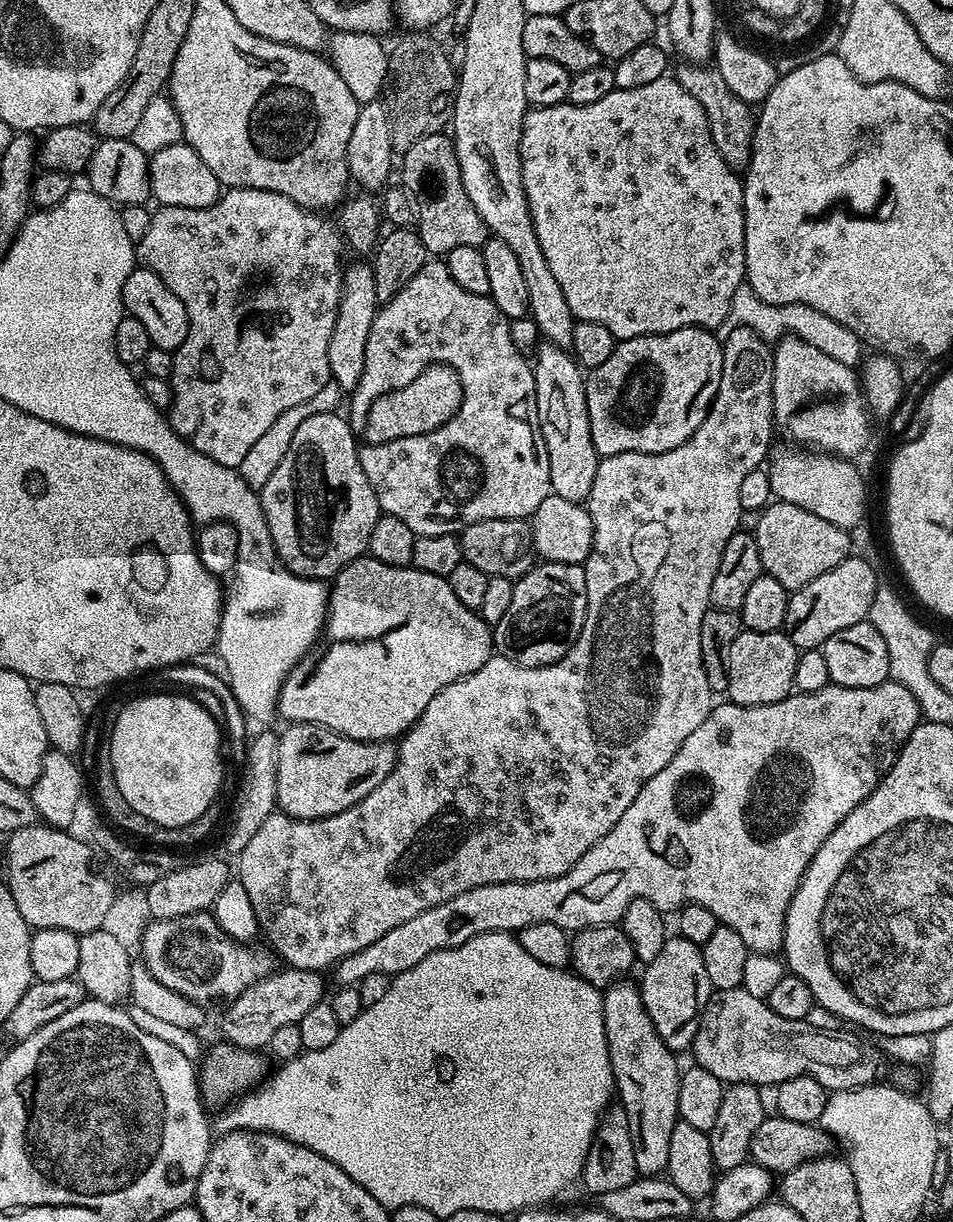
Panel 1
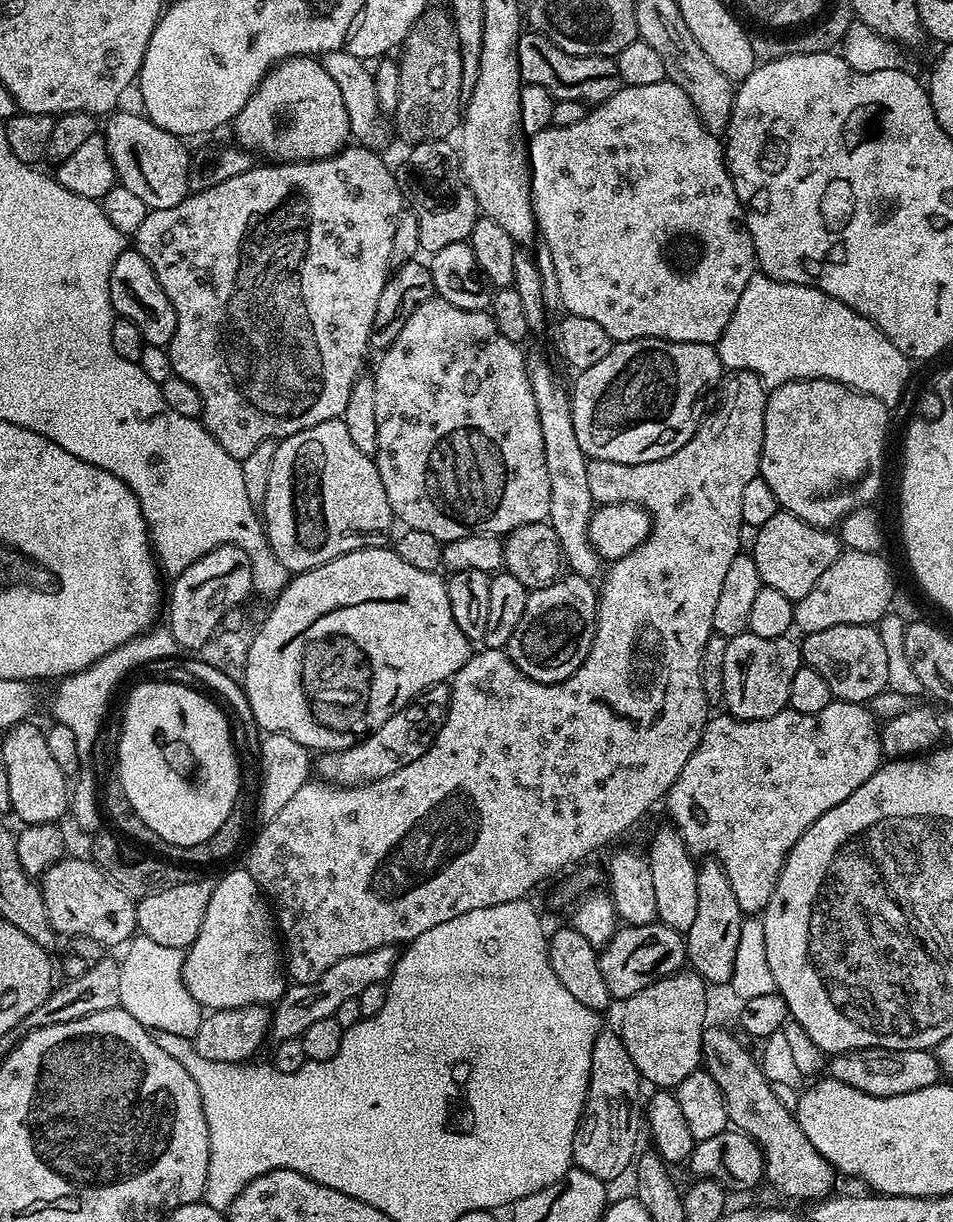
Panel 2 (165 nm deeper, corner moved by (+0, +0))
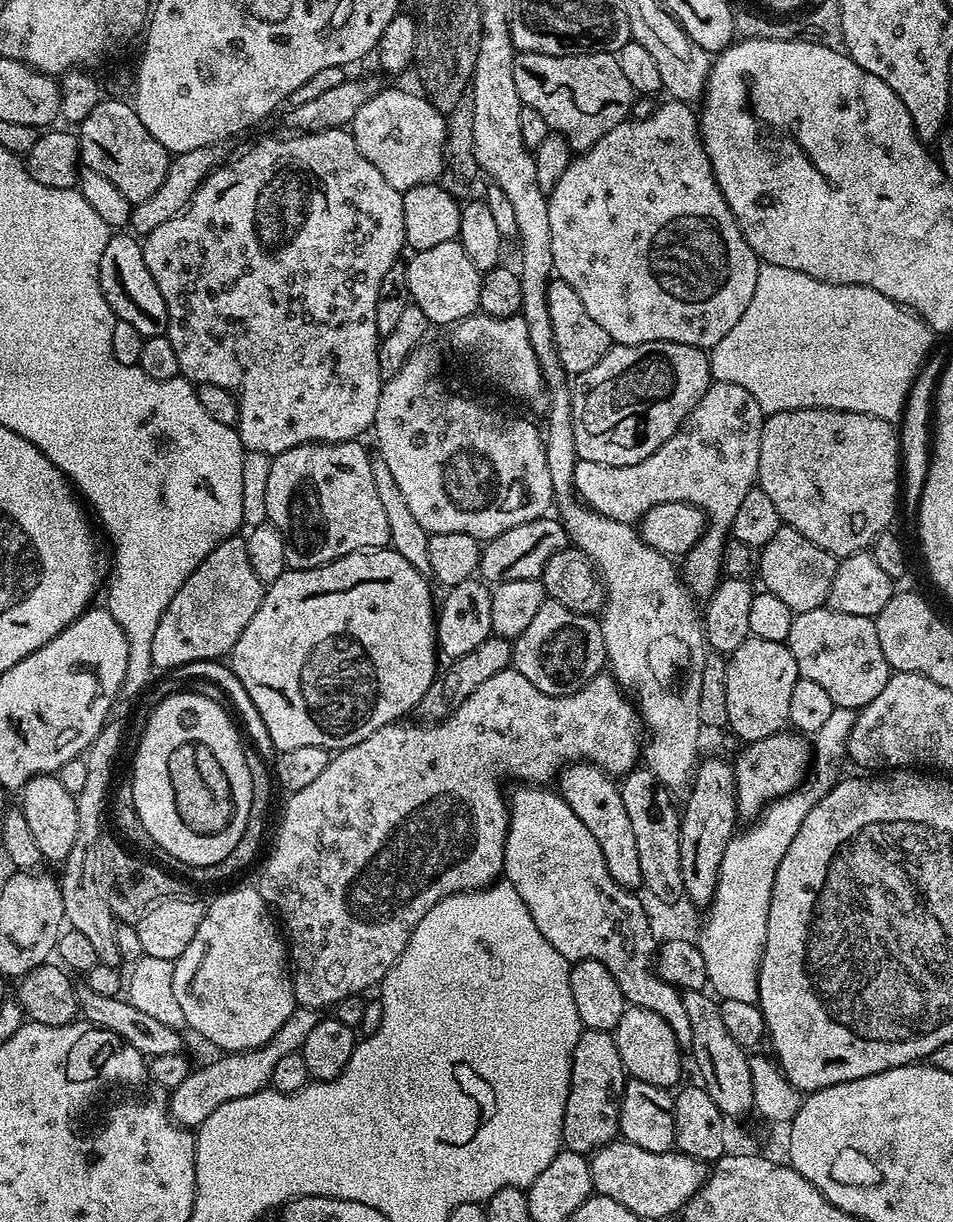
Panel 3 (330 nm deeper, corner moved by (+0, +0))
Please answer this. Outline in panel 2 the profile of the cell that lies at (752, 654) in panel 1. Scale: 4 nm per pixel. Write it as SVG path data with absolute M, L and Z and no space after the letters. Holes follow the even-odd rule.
M746 631L731 637L722 662L723 707L727 715L738 720L761 720L785 711L790 698L790 681L801 666L800 644L788 636L758 638L758 634Z

